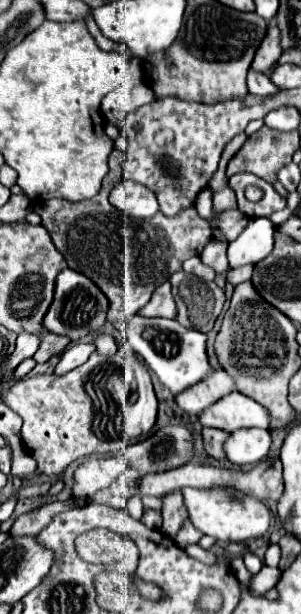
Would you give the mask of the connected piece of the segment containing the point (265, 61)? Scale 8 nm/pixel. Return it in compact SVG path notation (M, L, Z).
M270 20L270 30L268 30L264 42L260 44L260 48L258 48L258 52L256 52L256 58L254 58L254 62L252 62L252 70L254 70L254 72L266 74L266 72L270 72L270 68L276 66L278 58L282 56L278 38L280 38L280 32L276 30L276 22Z

